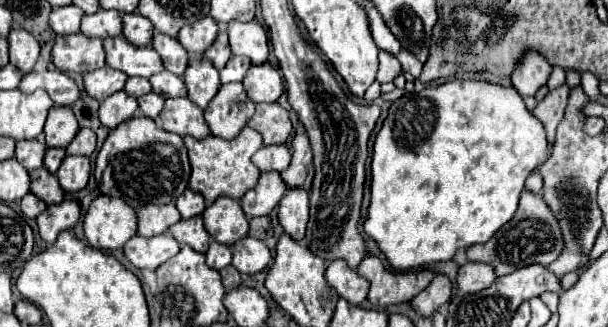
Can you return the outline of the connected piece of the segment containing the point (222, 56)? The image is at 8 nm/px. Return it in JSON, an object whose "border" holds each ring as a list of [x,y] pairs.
{"border":[[[220,26],[220,32],[218,32],[218,36],[216,36],[214,44],[212,44],[212,46],[210,46],[210,48],[204,52],[204,56],[206,56],[206,58],[210,58],[218,70],[222,70],[222,68],[226,66],[228,58],[232,56],[230,46],[228,46],[228,34],[226,34],[226,26]]]}

